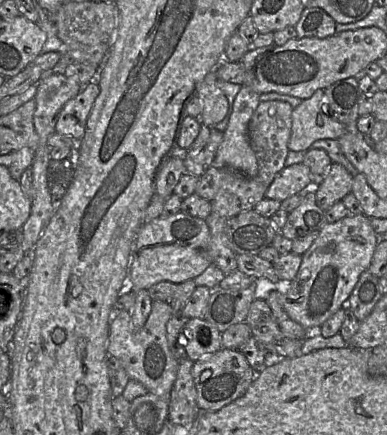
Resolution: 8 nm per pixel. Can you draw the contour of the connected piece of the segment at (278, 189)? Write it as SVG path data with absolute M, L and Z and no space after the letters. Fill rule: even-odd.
M304 163L284 167L266 191L268 199L283 201L301 193L311 183L311 173Z

